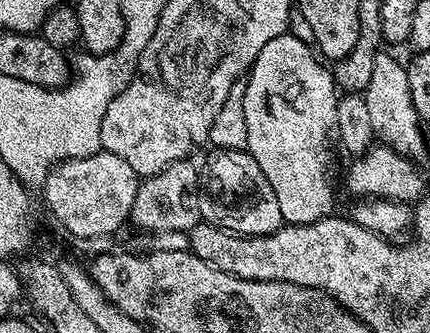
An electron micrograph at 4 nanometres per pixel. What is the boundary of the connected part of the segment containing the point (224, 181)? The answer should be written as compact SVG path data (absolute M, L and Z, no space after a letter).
M214 149L205 168L205 195L202 197L202 219L217 224L236 236L264 236L284 227L277 194L269 186L269 178L257 166L250 152Z

